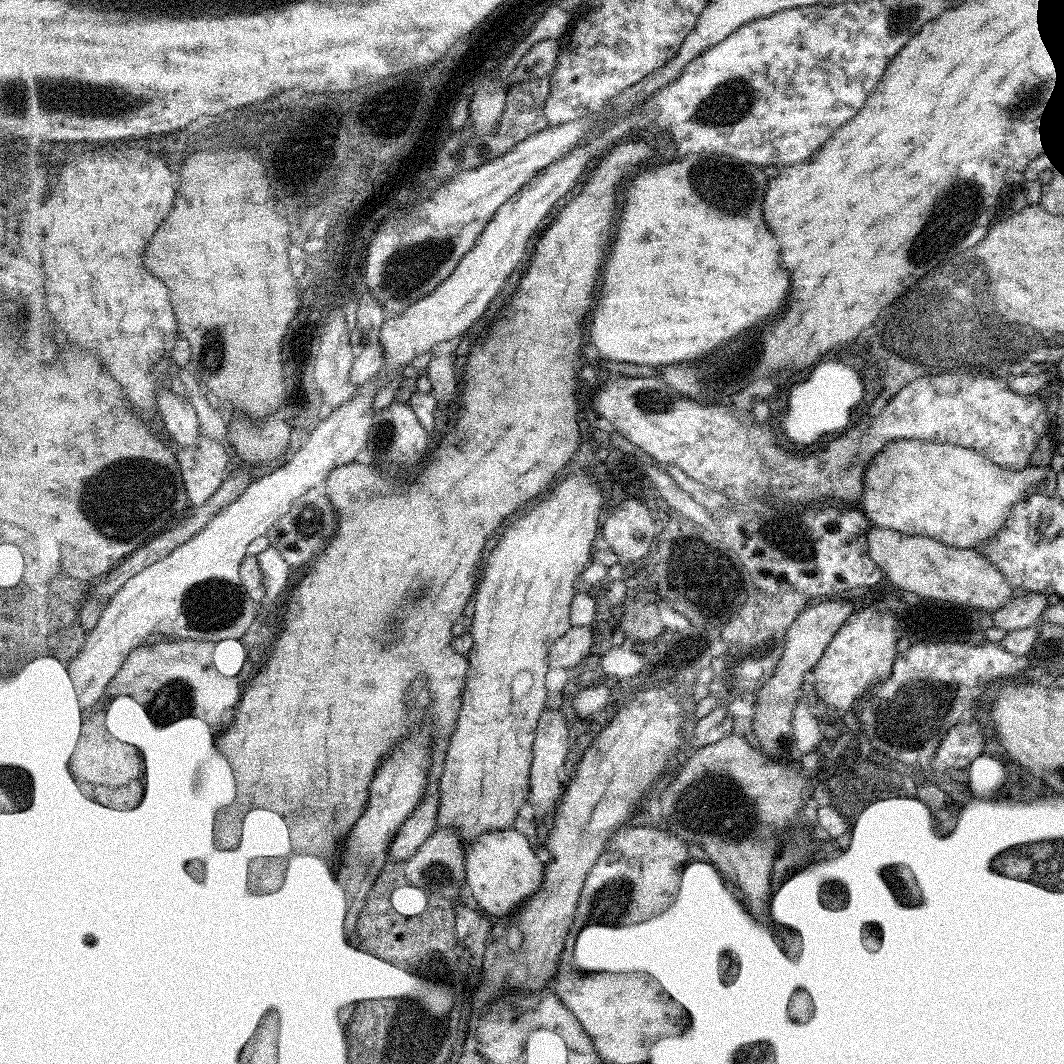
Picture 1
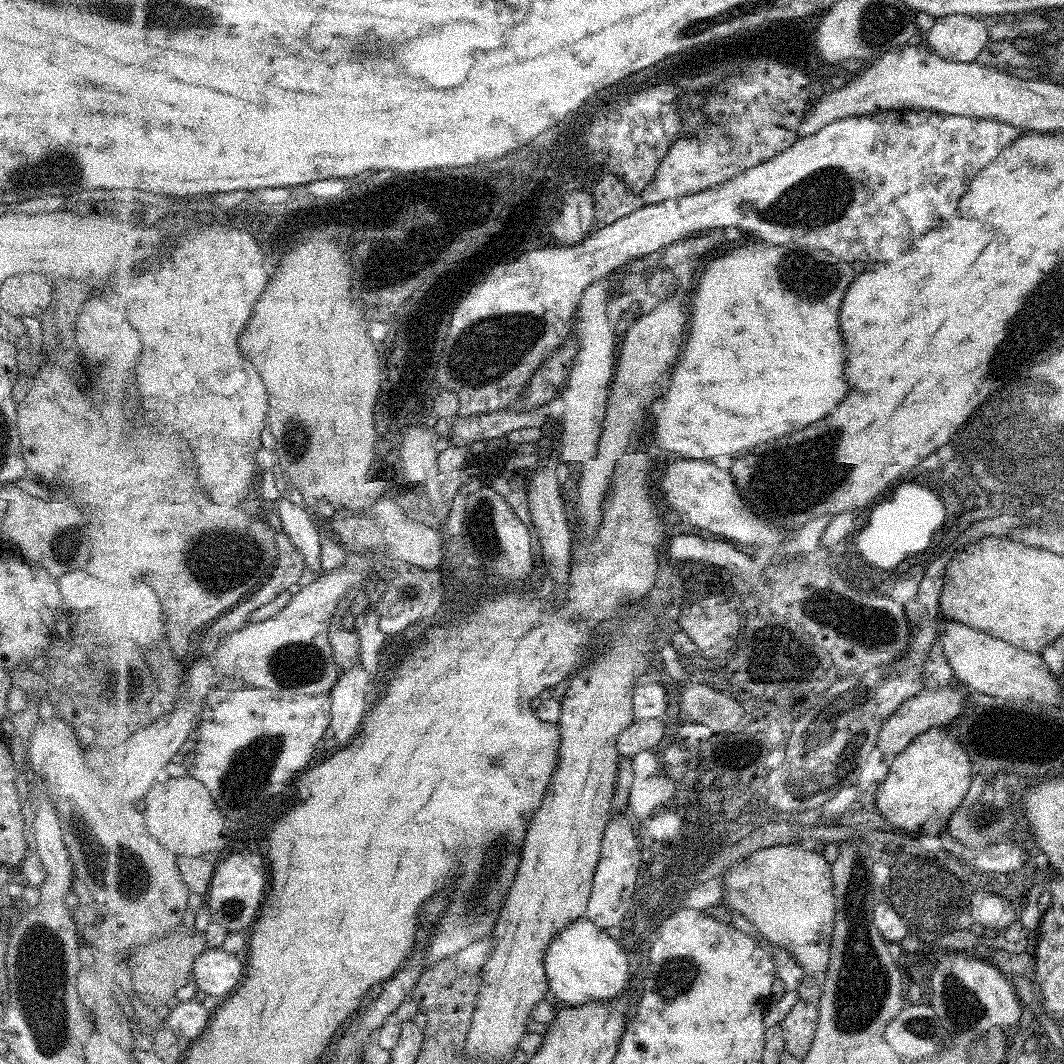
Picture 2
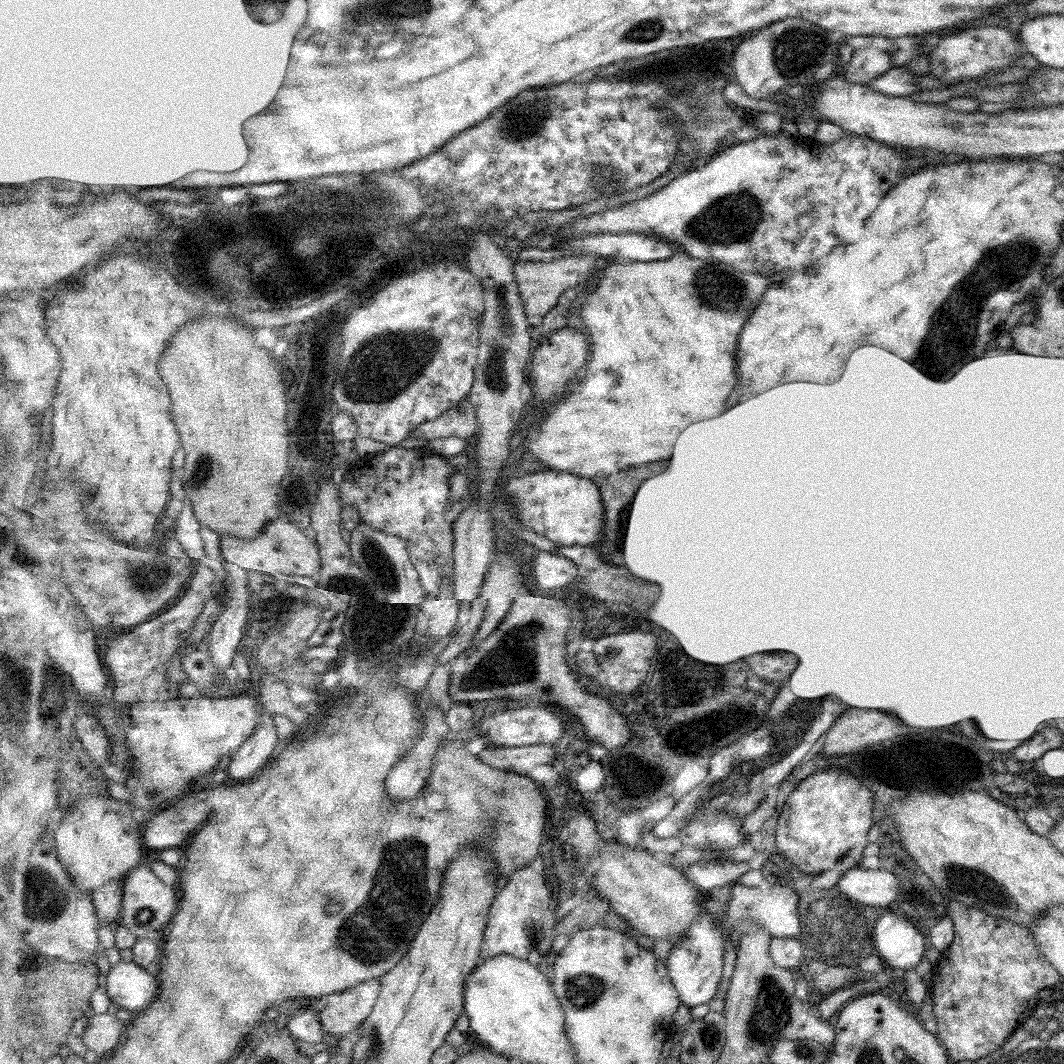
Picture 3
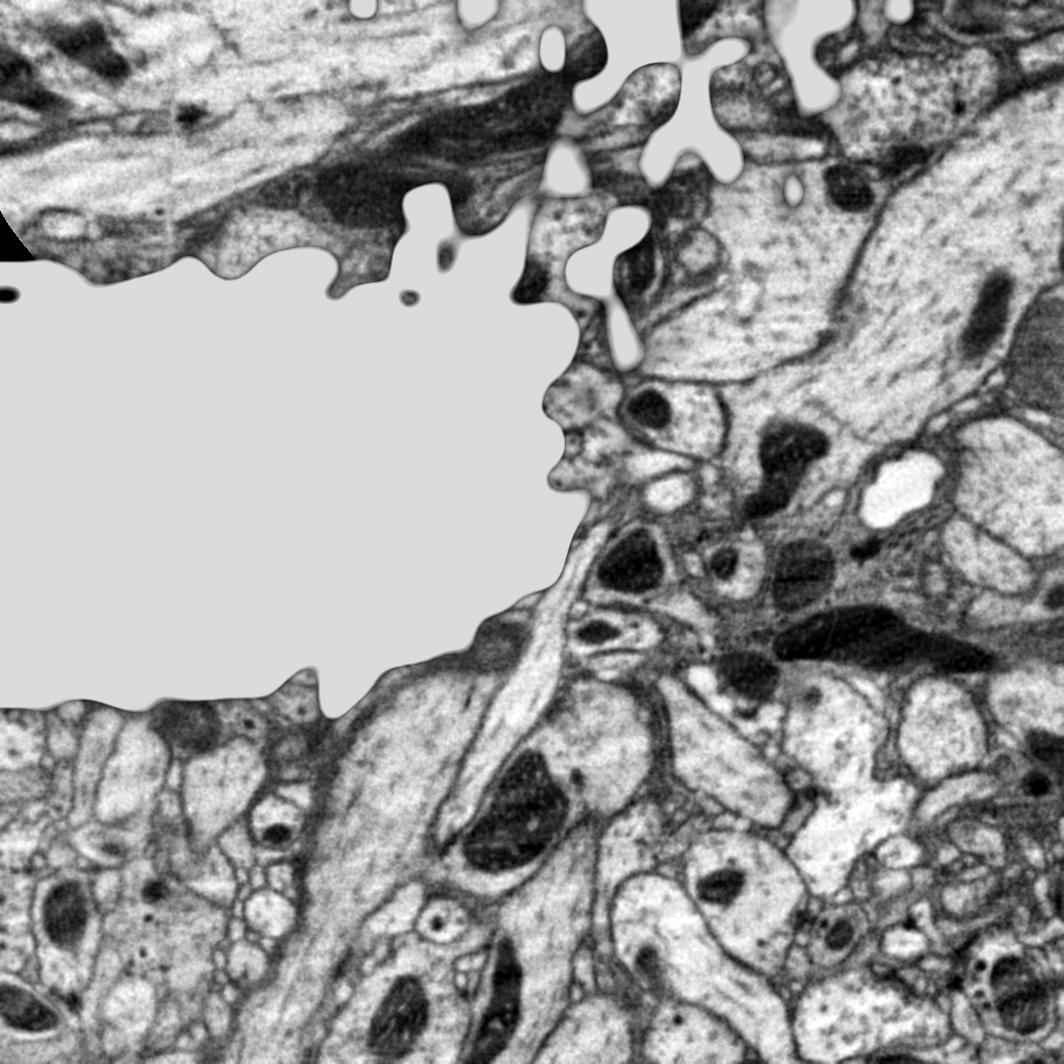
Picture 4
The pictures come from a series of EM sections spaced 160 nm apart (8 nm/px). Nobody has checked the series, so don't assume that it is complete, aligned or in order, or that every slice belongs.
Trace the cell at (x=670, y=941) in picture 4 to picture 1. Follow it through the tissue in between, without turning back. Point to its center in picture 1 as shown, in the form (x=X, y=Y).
(x=503, y=874)

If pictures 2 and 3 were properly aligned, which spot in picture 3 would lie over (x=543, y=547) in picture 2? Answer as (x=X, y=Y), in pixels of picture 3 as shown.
(x=426, y=557)

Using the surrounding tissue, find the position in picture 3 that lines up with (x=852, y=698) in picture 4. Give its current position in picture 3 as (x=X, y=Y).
(x=732, y=802)

